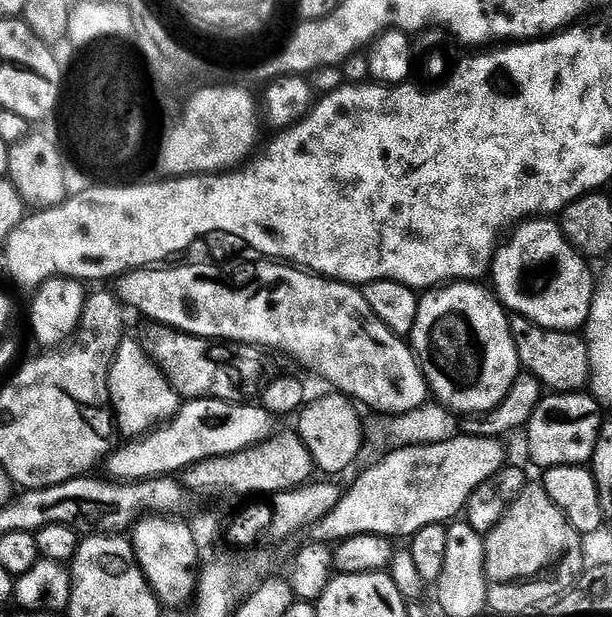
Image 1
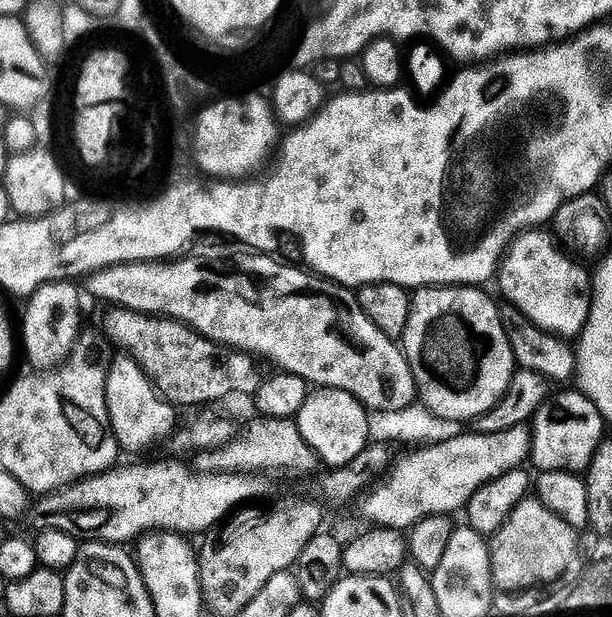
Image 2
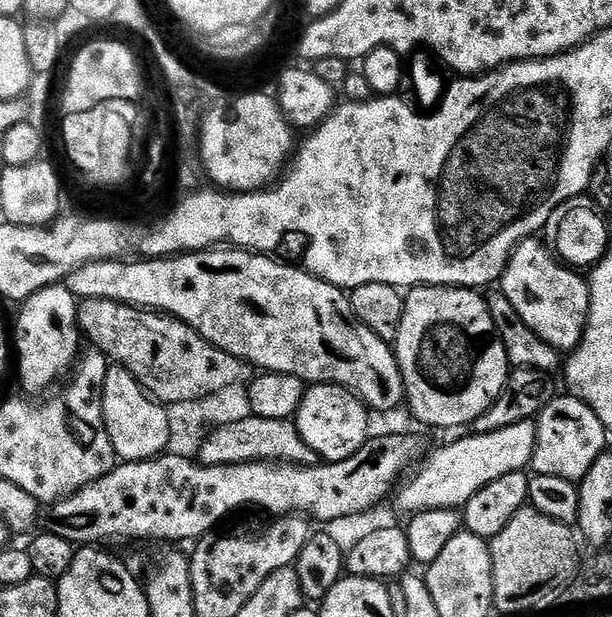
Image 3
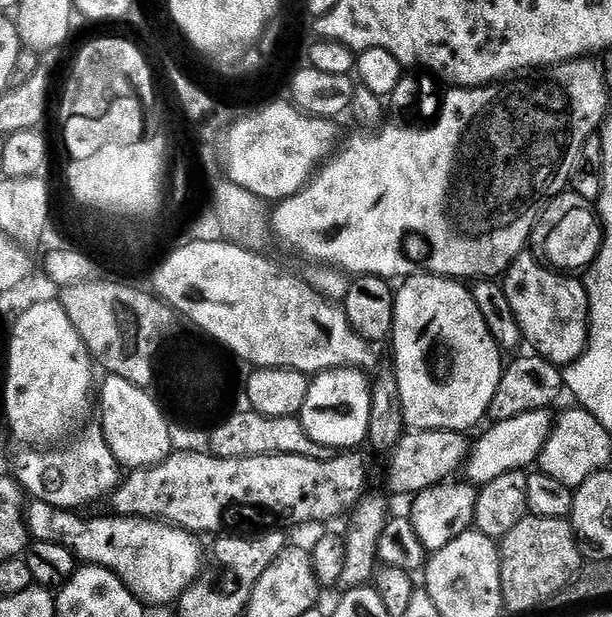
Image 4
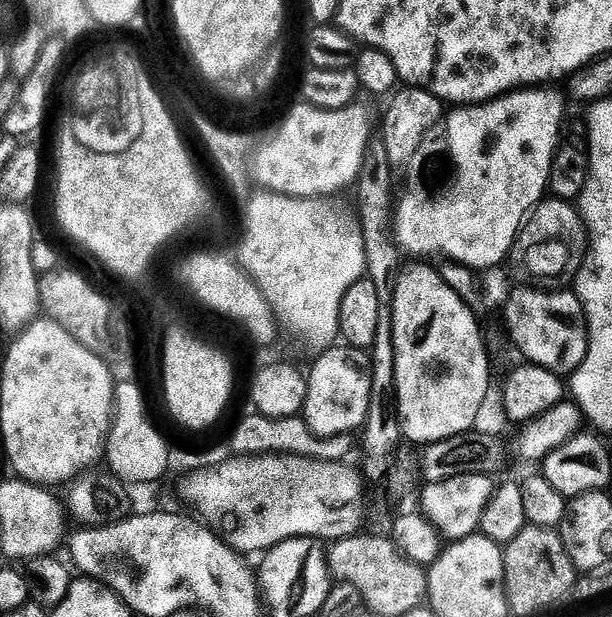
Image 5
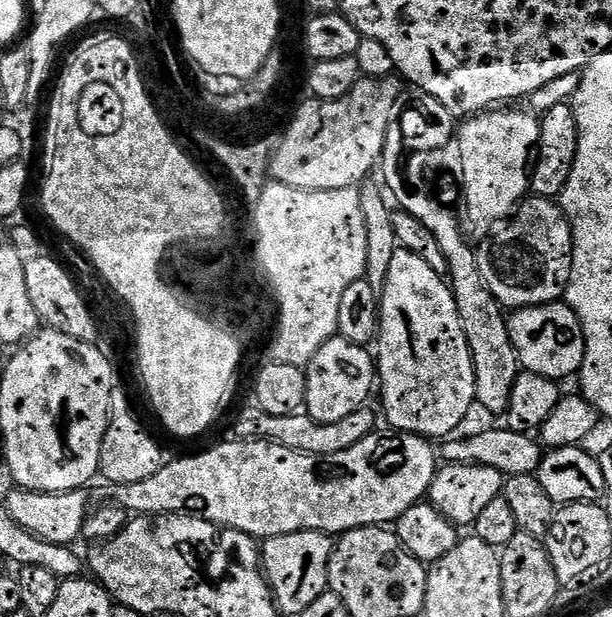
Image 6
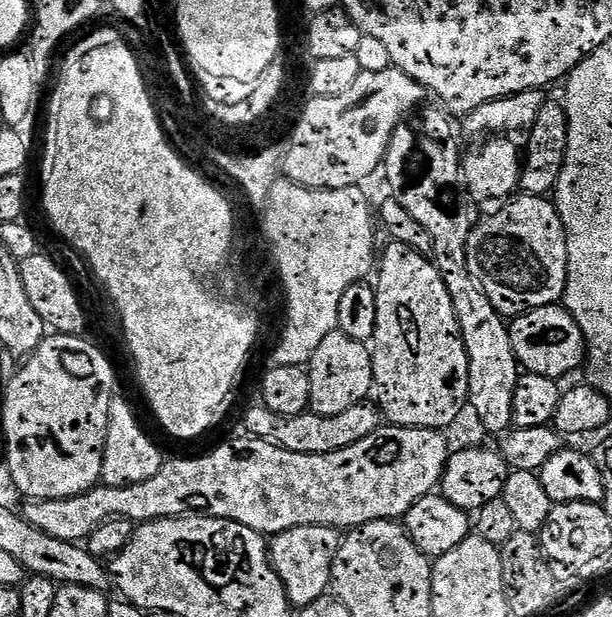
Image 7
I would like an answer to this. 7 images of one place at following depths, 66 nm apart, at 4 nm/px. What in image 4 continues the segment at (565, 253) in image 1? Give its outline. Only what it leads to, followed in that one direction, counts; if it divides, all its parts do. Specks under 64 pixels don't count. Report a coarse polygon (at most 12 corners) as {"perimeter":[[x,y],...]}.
{"perimeter":[[522,254],[502,291],[525,341],[567,366],[588,345],[588,291]]}

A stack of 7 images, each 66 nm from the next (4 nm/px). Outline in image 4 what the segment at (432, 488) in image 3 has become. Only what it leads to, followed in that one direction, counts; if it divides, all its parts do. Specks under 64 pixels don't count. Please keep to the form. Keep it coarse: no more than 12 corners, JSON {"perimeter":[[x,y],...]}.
{"perimeter":[[547,408],[493,423],[467,479],[483,486],[531,469],[552,433]]}

